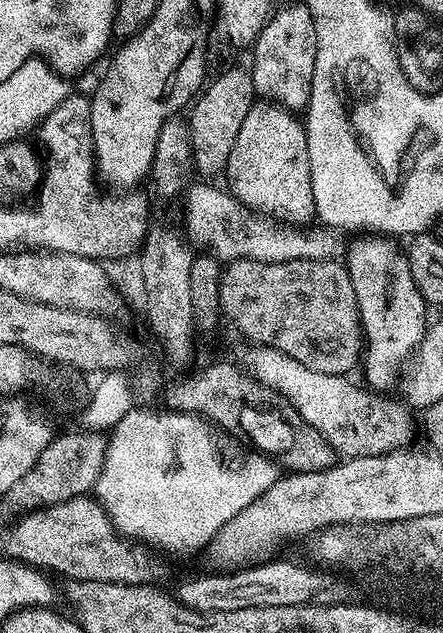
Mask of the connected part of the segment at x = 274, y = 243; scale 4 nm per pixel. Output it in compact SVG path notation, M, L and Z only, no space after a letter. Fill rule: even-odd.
M215 183L203 184L207 185L192 184L182 198L184 221L182 224L185 226L185 236L192 246L203 251L210 251L219 258L220 262L230 263L241 259L260 261L261 263L289 263L301 259L339 261L349 248L348 242L346 240L343 242L344 234L334 227L318 227L319 229L315 229L316 227L290 225L284 221L278 221L276 217L266 217L263 213L255 212L245 203L238 201L236 197L232 197L226 188L218 189Z

